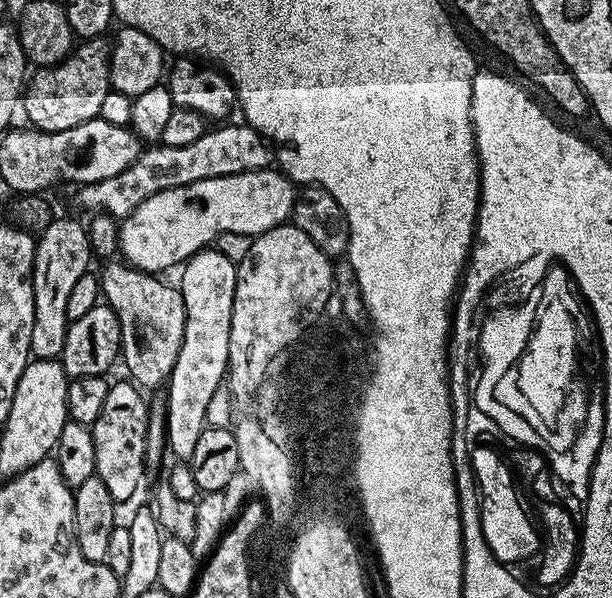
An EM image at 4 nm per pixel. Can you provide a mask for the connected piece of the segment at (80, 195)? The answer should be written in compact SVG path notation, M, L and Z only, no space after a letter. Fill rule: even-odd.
M233 122L210 127L187 146L171 146L161 142L156 146L146 147L139 159L127 166L127 170L122 170L112 178L103 178L103 182L80 185L76 189L78 202L83 207L90 208L90 213L107 213L116 218L124 218L131 215L143 202L147 202L147 198L163 190L187 186L191 182L207 178L258 172L274 163L275 148L270 141L259 135L250 124L229 123Z

